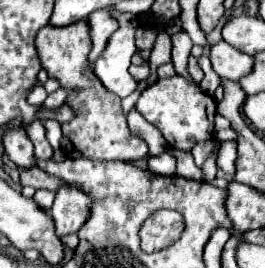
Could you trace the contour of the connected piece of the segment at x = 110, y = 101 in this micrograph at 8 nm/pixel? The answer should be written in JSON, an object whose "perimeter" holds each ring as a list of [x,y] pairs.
{"perimeter":[[[80,20],[72,26],[44,26],[36,36],[36,50],[42,68],[50,78],[56,78],[62,88],[68,90],[66,104],[72,106],[74,118],[62,124],[62,150],[68,158],[88,158],[88,160],[122,160],[136,162],[148,156],[148,144],[132,134],[126,116],[120,106],[120,98],[110,94],[100,78],[96,78],[92,64],[88,64],[88,54],[92,50],[88,24]]]}

